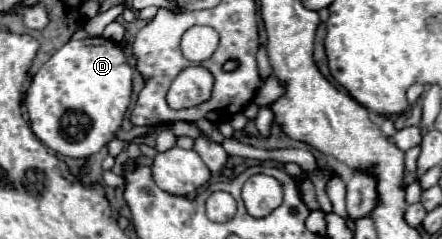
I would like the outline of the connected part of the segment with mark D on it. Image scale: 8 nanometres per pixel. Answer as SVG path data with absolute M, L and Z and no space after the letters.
M105 37L71 39L35 73L25 99L31 131L63 157L91 157L121 127L131 103L133 69L121 47Z

